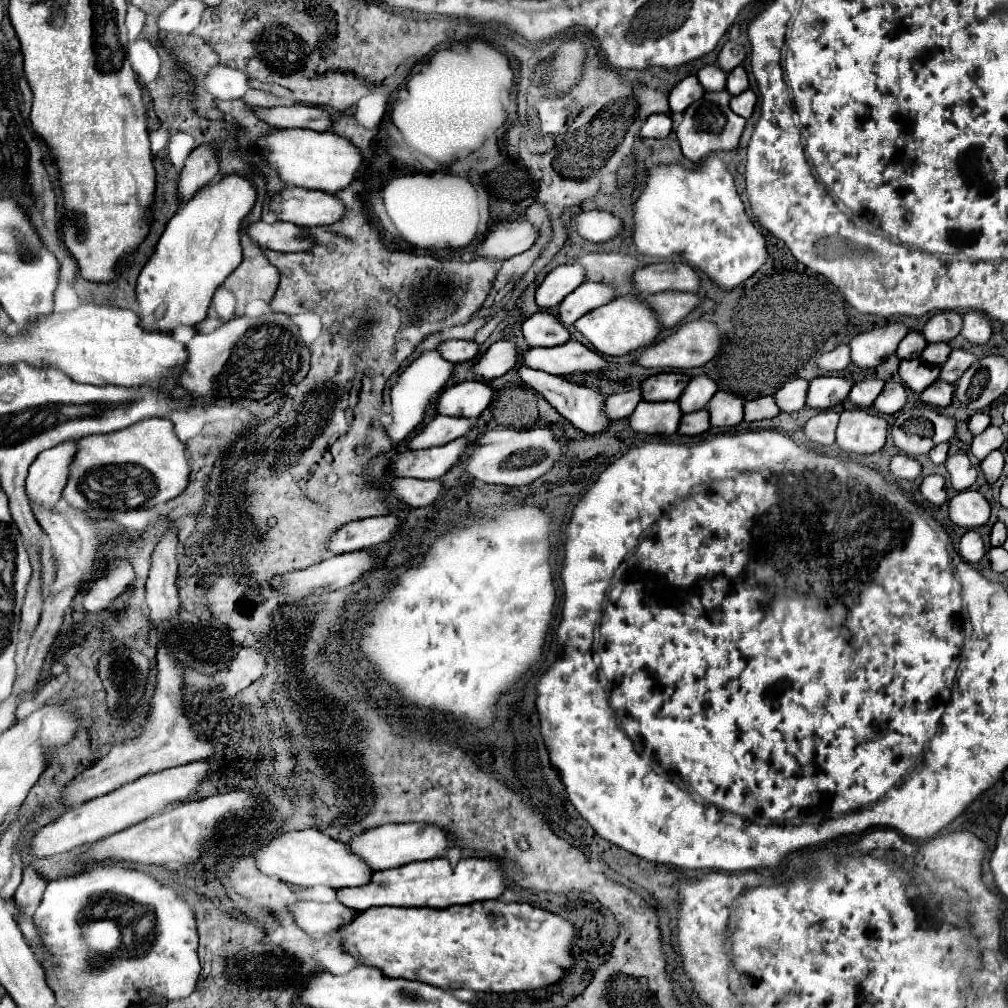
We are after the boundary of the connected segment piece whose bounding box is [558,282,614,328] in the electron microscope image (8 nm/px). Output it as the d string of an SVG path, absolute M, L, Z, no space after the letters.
M584 282L576 290L572 290L562 304L558 306L558 320L564 326L572 326L580 316L590 312L592 308L598 308L602 304L608 304L614 300L614 288L600 282Z

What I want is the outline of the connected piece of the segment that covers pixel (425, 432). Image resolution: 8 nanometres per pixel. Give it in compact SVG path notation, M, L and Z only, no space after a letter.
M434 416L420 432L416 432L412 438L406 440L406 446L410 450L442 446L442 444L448 444L450 440L456 440L456 438L464 436L470 428L472 428L470 418Z

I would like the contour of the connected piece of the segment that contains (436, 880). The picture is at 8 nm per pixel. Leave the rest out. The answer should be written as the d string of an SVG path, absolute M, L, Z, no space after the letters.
M434 858L424 862L412 862L402 868L372 872L372 878L364 886L336 890L338 900L356 910L368 910L374 906L404 906L404 908L448 908L456 904L472 904L480 900L492 900L502 894L502 870L496 860L488 858L462 858L456 866L450 866L446 858Z

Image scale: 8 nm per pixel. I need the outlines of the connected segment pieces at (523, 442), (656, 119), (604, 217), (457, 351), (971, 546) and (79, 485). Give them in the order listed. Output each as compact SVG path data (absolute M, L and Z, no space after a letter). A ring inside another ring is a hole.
M500 428L500 430L486 430L476 440L476 446L470 458L466 460L464 468L472 478L488 484L524 486L546 474L558 456L560 456L560 446L548 428L532 428L532 430ZM514 456L520 456L518 466L514 466Z
M652 114L642 126L644 138L666 138L672 132L672 118L668 114Z
M588 210L574 216L574 230L578 236L590 242L606 242L622 230L622 222L610 212Z
M448 340L444 344L438 344L436 348L440 352L440 356L444 356L444 360L458 364L458 362L470 362L476 358L478 348L474 342L464 342L464 340Z
M968 530L960 540L960 558L964 562L980 562L984 556L984 542L976 530Z
M148 418L118 432L80 438L76 444L78 444L78 450L70 464L68 484L62 492L62 498L74 508L80 508L80 510L102 508L110 512L120 512L120 510L154 506L158 502L176 498L178 494L184 492L188 484L190 462L186 458L186 446L176 438L172 422L166 418Z

